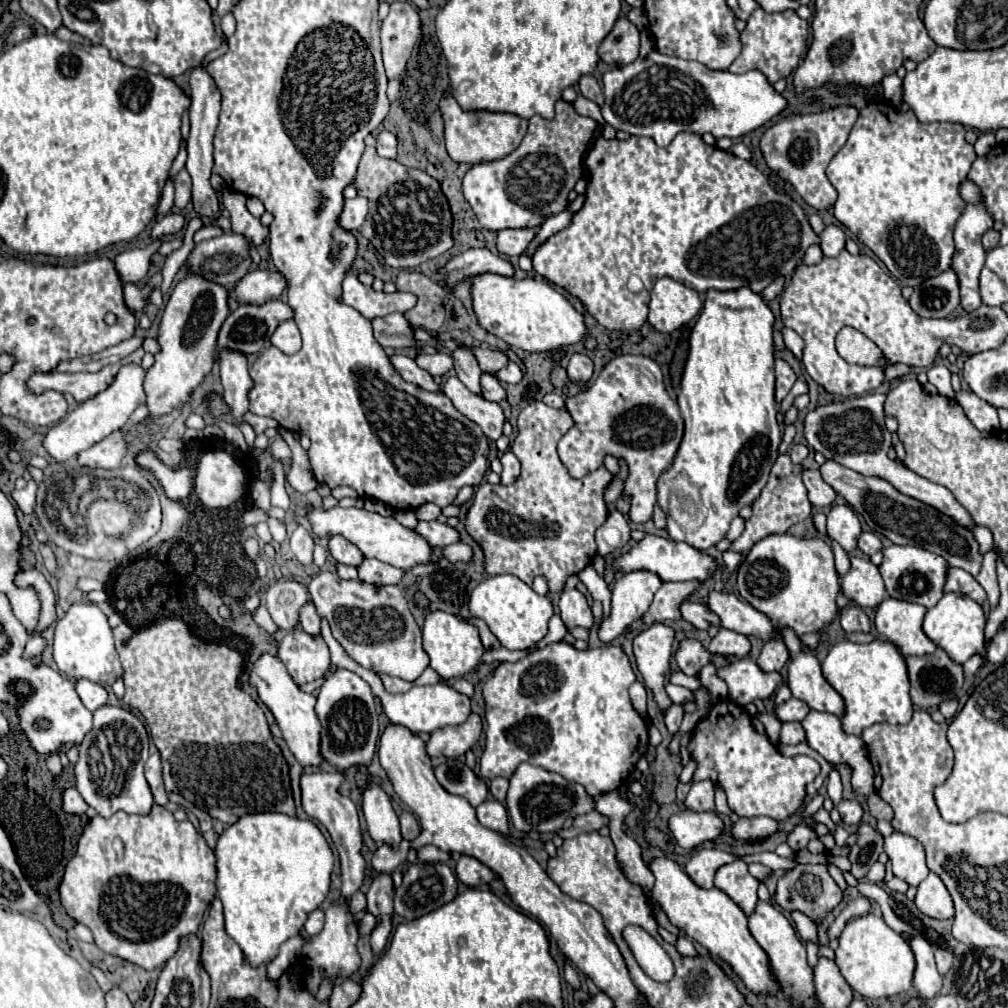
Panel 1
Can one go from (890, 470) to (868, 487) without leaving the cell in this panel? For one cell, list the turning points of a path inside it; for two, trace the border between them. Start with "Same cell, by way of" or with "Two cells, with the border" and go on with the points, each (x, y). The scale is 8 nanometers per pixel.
Two cells, with the border (826, 460), (838, 462), (855, 472), (859, 472), (859, 474), (863, 474), (863, 476), (883, 478), (901, 494), (932, 506)

